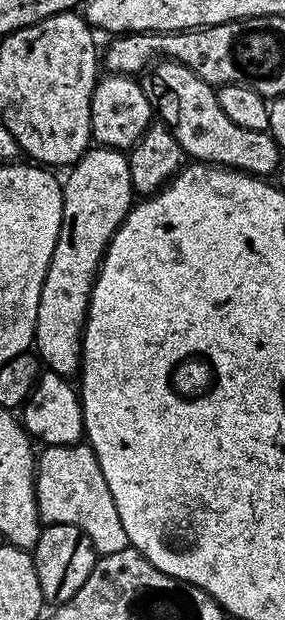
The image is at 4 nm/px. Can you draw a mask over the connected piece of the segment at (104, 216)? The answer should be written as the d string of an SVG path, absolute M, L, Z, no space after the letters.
M95 145L87 150L73 166L69 167L67 174L70 175L62 182L62 227L40 292L33 345L36 347L41 365L49 373L74 376L80 370L82 330L86 327L86 310L90 307L90 293L94 287L94 279L98 276L98 267L102 264L102 257L106 255L112 236L118 231L120 224L126 219L127 212L134 205L136 195L130 175L129 157L123 151L113 150L107 146Z

